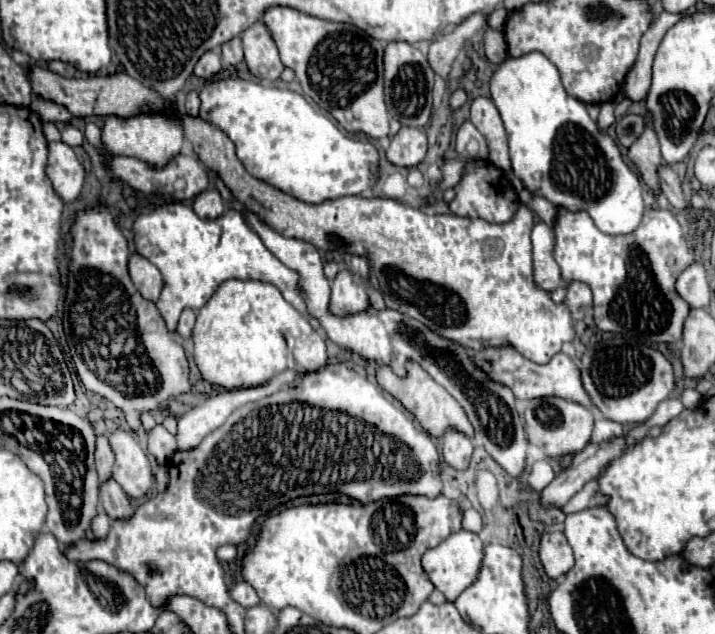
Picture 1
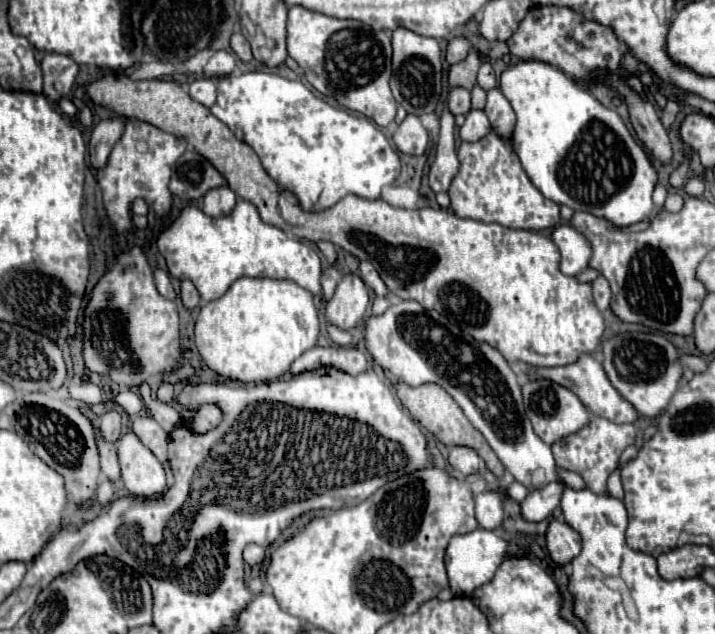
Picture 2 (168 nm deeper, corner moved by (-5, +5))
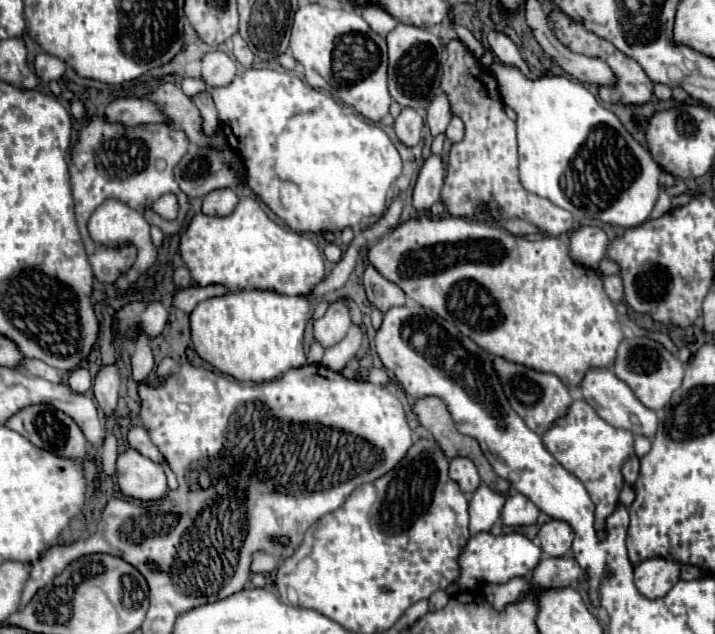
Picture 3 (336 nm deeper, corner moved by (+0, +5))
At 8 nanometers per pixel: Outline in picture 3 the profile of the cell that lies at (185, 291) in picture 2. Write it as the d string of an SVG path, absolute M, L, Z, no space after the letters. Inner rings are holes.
M178 267L178 269L174 271L172 279L174 279L174 285L176 285L176 287L180 287L180 289L190 287L190 271L188 271L186 267Z

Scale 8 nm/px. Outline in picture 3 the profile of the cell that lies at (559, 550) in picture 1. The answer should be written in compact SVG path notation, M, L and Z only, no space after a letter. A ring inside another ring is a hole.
M552 519L540 527L538 537L540 537L540 545L544 553L548 553L550 557L564 557L572 549L574 533L566 521Z

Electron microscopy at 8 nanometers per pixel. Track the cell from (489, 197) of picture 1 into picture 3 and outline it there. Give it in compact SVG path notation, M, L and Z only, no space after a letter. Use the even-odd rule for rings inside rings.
M460 39L446 45L442 91L450 99L452 113L458 115L466 127L464 139L454 143L446 165L446 181L442 189L442 203L454 217L468 217L486 221L482 203L496 201L506 217L520 217L534 223L548 235L564 235L574 229L574 217L562 207L552 205L548 199L528 193L518 177L518 145L516 123L504 113L502 97L496 85L484 83L484 71L478 59L468 51Z

